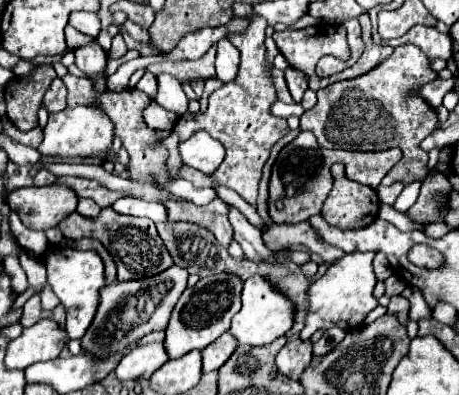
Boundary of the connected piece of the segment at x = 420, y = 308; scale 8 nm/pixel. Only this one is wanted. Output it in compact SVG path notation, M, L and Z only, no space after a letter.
M407 286L407 288L403 290L403 296L407 296L409 302L411 302L409 316L411 316L415 322L419 322L421 318L431 318L433 310L431 310L431 306L425 302L425 298L423 298L423 294L421 294L419 288L415 288L415 286Z

